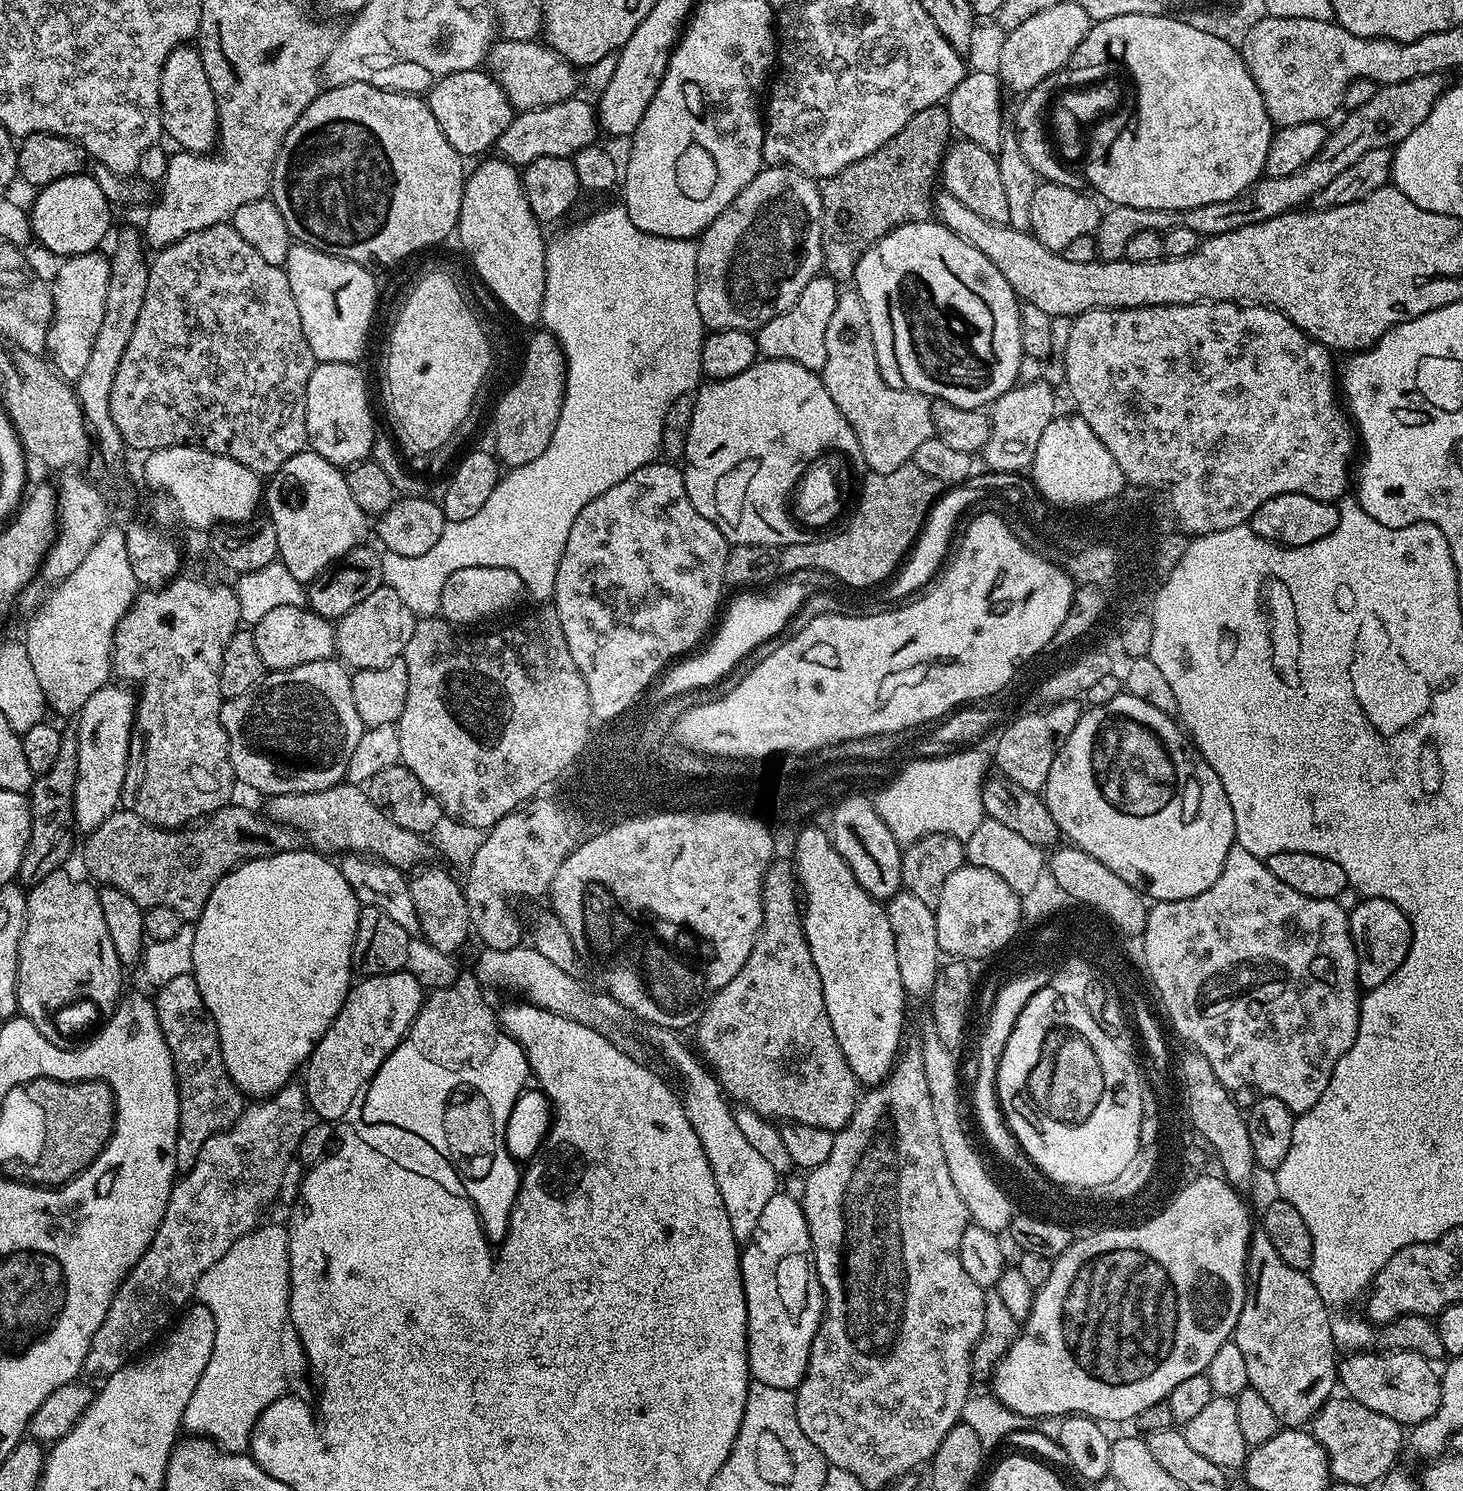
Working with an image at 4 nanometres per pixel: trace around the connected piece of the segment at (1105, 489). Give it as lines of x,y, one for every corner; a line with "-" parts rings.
1079,414
1071,415
1057,415
1050,422
1050,426
1046,426
1042,439
1038,441
1038,450
1034,450
1030,479
1035,484
1036,491
1049,505
1054,504
1052,506
1061,510
1067,508
1069,504
1080,504
1085,510
1088,510
1093,506
1101,505
1105,500
1119,497
1120,491
1126,488
1126,481
1118,462
1114,462
1110,450
1106,450
1106,446
1102,446
1098,434
1094,434
1094,430
1090,430
1090,426
1086,426
1086,422

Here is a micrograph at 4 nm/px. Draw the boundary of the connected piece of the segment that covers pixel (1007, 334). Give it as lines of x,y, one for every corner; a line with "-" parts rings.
935,219
916,220
912,224
900,224
892,232
887,232
881,240
871,244
864,251
856,267
854,277
854,291
862,298
862,306
866,306
866,318
870,322
870,334
874,342
874,354
878,358
878,370
882,378
895,388
909,388
911,392
920,392
923,396
945,400
954,406
963,408
983,409
991,405
1006,390
1010,390
1020,380
1020,362
1025,358
1020,333
1020,306
1016,292
1002,278
998,266
986,258
986,254
979,252
970,242
958,238
950,229

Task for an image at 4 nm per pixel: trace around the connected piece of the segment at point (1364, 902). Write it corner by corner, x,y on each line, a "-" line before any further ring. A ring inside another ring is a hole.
1377,896
1361,899
1348,912
1348,929
1356,951
1356,982
1361,989
1377,988
1402,966
1412,941
1412,924
1408,916
1389,900

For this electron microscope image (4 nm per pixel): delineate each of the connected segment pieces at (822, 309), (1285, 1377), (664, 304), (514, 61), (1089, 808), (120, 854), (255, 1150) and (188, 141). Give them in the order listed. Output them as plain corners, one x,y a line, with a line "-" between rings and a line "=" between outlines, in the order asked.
817,274
813,280
806,282
806,290
802,290
802,294
798,294
798,302
794,302
794,306
790,306
790,310
770,318
770,322
755,329
757,353
766,360
798,362
798,366
806,366
806,370
817,374
823,373
826,366
826,326
830,326
830,317
834,314
837,295
837,281
827,274
=
1263,1230
1252,1233
1248,1244
1248,1275
1244,1285
1242,1314
1238,1314
1234,1339
1246,1362
1248,1383
1266,1403
1284,1426
1304,1426
1320,1411
1327,1400
1333,1399
1338,1388
1338,1349
1332,1337
1333,1317
1322,1302
1307,1271
1286,1266
1278,1258
1278,1250
1266,1238
=
622,206
604,208
601,212
586,217
581,224
566,229
553,244
551,241
547,245
548,293
544,295
540,320
543,327
551,332
556,337
556,341
560,343
560,348
564,351
566,365
564,369
566,374
564,401
558,418
558,426
554,426
550,446
546,446
546,450
542,450
542,454
538,454
538,458
534,458
534,462
526,462
526,466
518,466
505,471
501,475
500,481
494,486
494,494
490,494
490,498
486,498
486,506
482,506
482,510
478,510
478,514
473,514
463,522
445,523
442,538
438,538
438,542
434,542
434,547
426,550
426,554
403,556
387,550
380,552
383,587
395,590
398,598
402,598
402,602
406,602
406,606
410,606
410,610
417,618
434,616
439,613
440,591
446,578
450,578
450,574
454,574
454,570
462,570
466,566
498,566
506,570
514,570
514,574
518,574
518,578
522,578
524,591
529,597
532,595
534,599
540,600
536,602
551,601
554,594
554,578
558,578
558,562
562,562
562,550
566,550
566,538
570,538
570,526
574,526
574,518
578,518
582,506
586,506
594,498
598,498
598,494
606,494
606,490
610,490
610,486
618,486
618,482
630,478
630,474
634,474
634,470
653,463
661,455
662,430
668,417
668,411
672,409
679,396
688,396
702,380
700,367
702,366
702,346
706,329
704,320
698,314
698,302
696,301
696,271
698,270
696,245
695,239
662,238
638,230
638,226
634,226
634,222
630,222
628,211
=
497,39
492,45
492,51
488,53
486,68
498,82
498,86
502,86
513,109
520,112
554,106
577,95
577,69
544,42
=
1127,694
1115,696
1110,698
1110,702
1081,711
1078,726
1070,730
1070,738
1066,738
1066,742
1054,758
1054,766
1050,766
1050,774
1046,778
1042,793
1045,806
1049,808
1054,822
1060,828
1061,837
1069,845
1090,854
1090,858
1098,858
1102,866
1114,870
1114,874
1118,874
1122,882
1126,882
1152,902
1194,898
1202,894
1202,890
1210,890
1210,886
1214,886
1215,880
1218,879
1218,874
1222,874
1226,854
1230,854
1230,850
1236,844
1234,810
1230,810
1230,802
1226,798
1226,790
1222,790
1222,782
1218,782
1218,774
1214,774
1214,770
1200,757
1195,744
1186,735
1185,729
1175,719
1174,721
1172,719
1169,713
1150,706
1150,702
1142,702
1142,698
1134,698
=
232,802
218,809
195,826
175,830
154,826
138,818
138,814
127,810
114,811
110,818
106,818
106,822
102,822
102,826
87,833
88,841
84,844
84,864
89,872
87,875
97,885
122,890
122,894
134,898
134,902
138,902
140,908
147,910
154,906
170,906
170,910
180,915
181,921
199,921
214,886
218,886
221,878
231,872
237,864
245,864
248,860
266,858
283,852
295,852
302,844
302,837
295,828
270,820
267,815
260,813
259,816
258,813
236,803
=
289,1082
279,1088
275,1096
249,1103
235,1124
225,1132
214,1134
214,1138
202,1146
202,1154
198,1154
192,1169
172,1185
166,1214
151,1246
114,1294
110,1310
88,1347
84,1359
87,1375
113,1376
123,1364
147,1349
147,1344
164,1327
167,1329
177,1313
193,1299
202,1274
206,1274
238,1238
261,1223
260,1208
279,1197
282,1174
286,1174
286,1166
297,1159
296,1148
309,1119
307,1116
310,1109
303,1083
=
181,46
166,58
160,83
160,117
163,135
169,136
183,151
208,154
217,147
220,123
216,117
216,99
206,78
206,66
202,66
195,47

